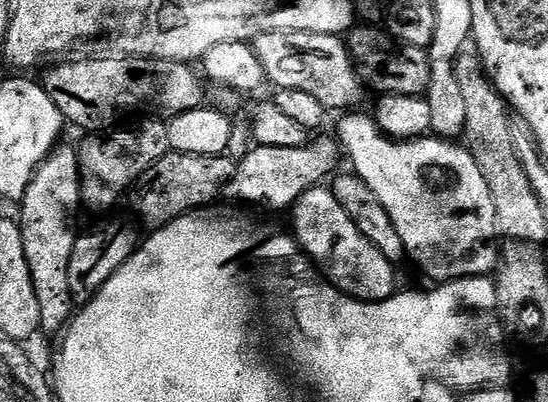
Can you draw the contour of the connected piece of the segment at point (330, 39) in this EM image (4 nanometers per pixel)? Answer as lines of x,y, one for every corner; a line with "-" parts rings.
274,31
258,35
253,40
257,61
265,69
267,83
285,89
302,89
317,97
328,112
347,113
363,99
365,84
355,72
346,42
340,36
325,33
297,33
296,31

